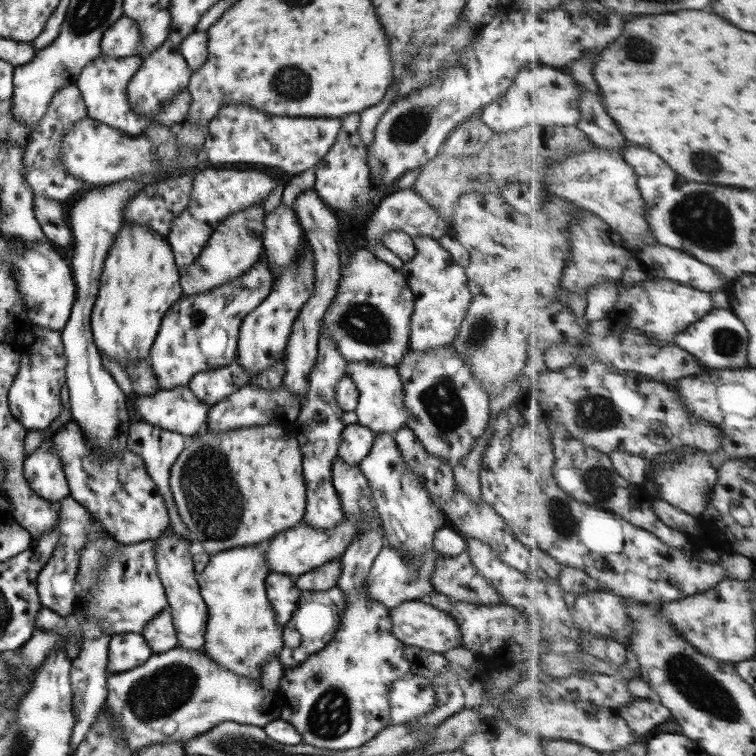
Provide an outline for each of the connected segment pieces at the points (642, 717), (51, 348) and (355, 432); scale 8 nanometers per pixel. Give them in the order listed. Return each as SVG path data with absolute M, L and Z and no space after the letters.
M656 697L634 700L622 706L617 713L621 714L640 736L652 732L656 726L668 722L674 716L672 709Z
M33 326L20 356L20 368L8 393L9 412L26 429L44 431L64 409L60 392L66 382L67 364L60 331Z
M360 423L346 425L342 430L337 456L344 464L359 466L362 459L369 454L374 439L375 433L366 426L361 426Z

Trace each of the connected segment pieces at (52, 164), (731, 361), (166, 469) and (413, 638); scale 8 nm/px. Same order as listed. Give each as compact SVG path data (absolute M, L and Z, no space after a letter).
M75 84L64 85L52 95L48 111L44 113L44 117L38 121L38 125L31 132L28 144L25 146L26 151L24 151L24 178L28 182L28 186L32 188L35 196L42 194L46 198L65 201L68 198L78 198L79 194L81 194L82 190L80 188L84 186L84 180L66 174L57 154L62 151L60 150L62 135L70 133L70 127L76 121L86 117L84 99L80 89Z
M717 308L702 321L696 322L678 335L676 344L692 352L705 366L712 369L737 369L748 367L749 347L752 336L746 324L732 309Z
M132 422L128 431L127 446L130 451L142 457L148 475L152 477L154 483L156 483L156 487L160 489L160 495L164 497L164 503L166 503L166 507L168 507L168 515L170 515L168 529L193 543L192 534L190 534L189 528L184 524L184 521L179 514L179 510L176 508L176 504L174 504L173 494L170 492L170 469L172 468L174 461L178 459L178 456L180 456L180 453L184 450L187 441L188 439L182 434L162 429L148 423Z
M426 599L404 601L389 609L389 616L392 622L392 633L405 645L442 654L450 648L462 646L462 634L456 620L443 610L432 606Z

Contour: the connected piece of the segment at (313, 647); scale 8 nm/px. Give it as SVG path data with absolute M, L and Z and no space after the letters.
M338 586L329 588L327 591L300 591L293 617L283 626L284 645L277 656L282 667L288 669L288 667L302 665L312 653L317 653L326 647L338 630L344 609L346 609L346 596Z

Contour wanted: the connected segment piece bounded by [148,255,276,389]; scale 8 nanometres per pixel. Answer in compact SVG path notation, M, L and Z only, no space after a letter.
M263 255L235 280L213 290L182 296L164 314L148 360L162 389L188 386L196 373L217 369L237 357L237 341L243 319L253 312L276 282L274 273Z

